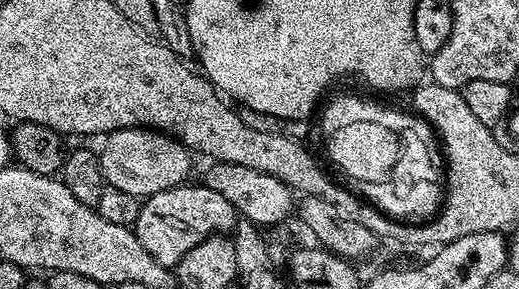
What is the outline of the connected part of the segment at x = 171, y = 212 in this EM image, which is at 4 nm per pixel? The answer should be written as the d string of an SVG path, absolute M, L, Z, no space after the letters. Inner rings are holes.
M184 183L157 191L157 195L146 198L140 204L139 217L133 226L141 247L145 247L145 251L149 251L157 263L168 267L178 265L186 253L197 247L197 243L216 235L230 234L235 228L237 214L229 199L225 199L225 195L217 195L217 191L205 184L191 184Z

